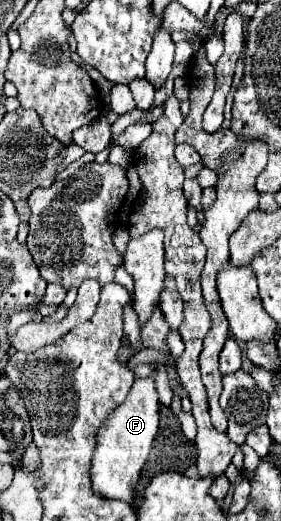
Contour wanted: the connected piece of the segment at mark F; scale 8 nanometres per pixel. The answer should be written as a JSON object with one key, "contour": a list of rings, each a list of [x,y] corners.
{"contour":[[[150,377],[136,379],[126,401],[108,417],[98,433],[98,445],[92,461],[92,489],[106,499],[120,499],[134,505],[134,493],[140,471],[152,451],[158,433],[158,393]]]}

